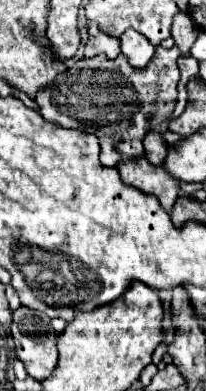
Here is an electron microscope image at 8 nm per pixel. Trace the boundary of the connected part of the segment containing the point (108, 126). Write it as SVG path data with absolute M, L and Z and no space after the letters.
M156 47L156 53L146 69L134 69L124 55L114 61L106 55L76 61L66 73L60 73L50 85L36 95L38 113L62 127L78 131L94 131L100 139L100 161L106 167L116 167L124 159L144 157L144 137L152 127L164 123L178 101L176 85L180 81L178 57L180 49Z

